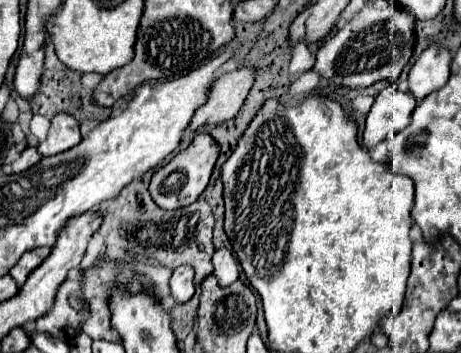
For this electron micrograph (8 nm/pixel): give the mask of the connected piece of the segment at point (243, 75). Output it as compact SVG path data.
M234 69L218 77L210 85L206 103L200 105L192 115L188 131L196 131L202 125L216 125L232 119L242 107L252 87L252 81L254 81L252 69Z

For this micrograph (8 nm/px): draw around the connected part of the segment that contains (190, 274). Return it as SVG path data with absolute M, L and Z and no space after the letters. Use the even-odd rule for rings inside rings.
M180 265L174 269L172 279L170 279L170 289L172 297L176 303L186 303L192 299L196 287L194 287L194 269L188 265Z

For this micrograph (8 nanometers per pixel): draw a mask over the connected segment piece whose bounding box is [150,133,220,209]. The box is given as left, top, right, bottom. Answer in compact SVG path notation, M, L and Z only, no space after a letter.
M200 133L194 137L194 141L190 143L188 149L180 151L168 165L156 169L156 173L150 181L150 195L158 203L158 207L180 209L188 203L194 203L200 197L200 193L206 189L206 185L212 177L218 153L220 153L218 143L208 133Z

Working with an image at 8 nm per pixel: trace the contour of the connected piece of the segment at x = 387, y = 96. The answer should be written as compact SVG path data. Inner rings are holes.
M396 85L384 87L368 113L362 143L368 149L374 149L380 141L384 141L384 135L390 131L400 131L408 127L410 115L416 107L416 99L408 93L402 93L396 89Z

